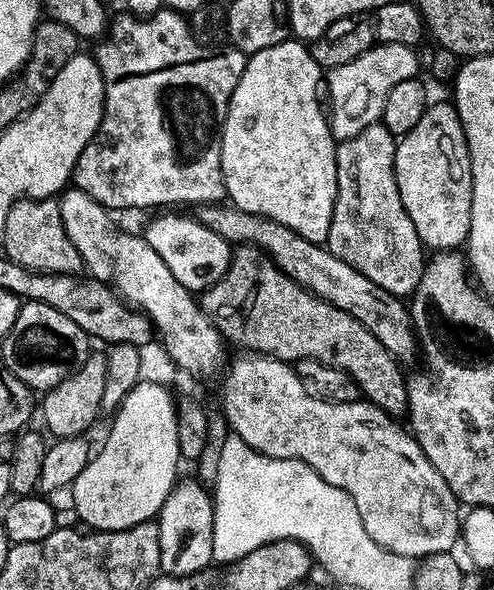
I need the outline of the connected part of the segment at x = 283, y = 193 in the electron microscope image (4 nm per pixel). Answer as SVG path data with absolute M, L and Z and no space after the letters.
M282 39L276 45L266 47L262 51L251 54L244 62L244 70L228 100L228 108L223 110L222 124L218 129L218 148L220 151L220 170L224 176L224 192L233 206L247 213L270 219L276 225L286 227L297 233L302 239L313 243L324 243L328 239L328 228L332 222L332 208L336 198L336 145L328 130L328 120L322 101L316 98L316 92L322 89L322 70L312 58L309 46L303 41Z

